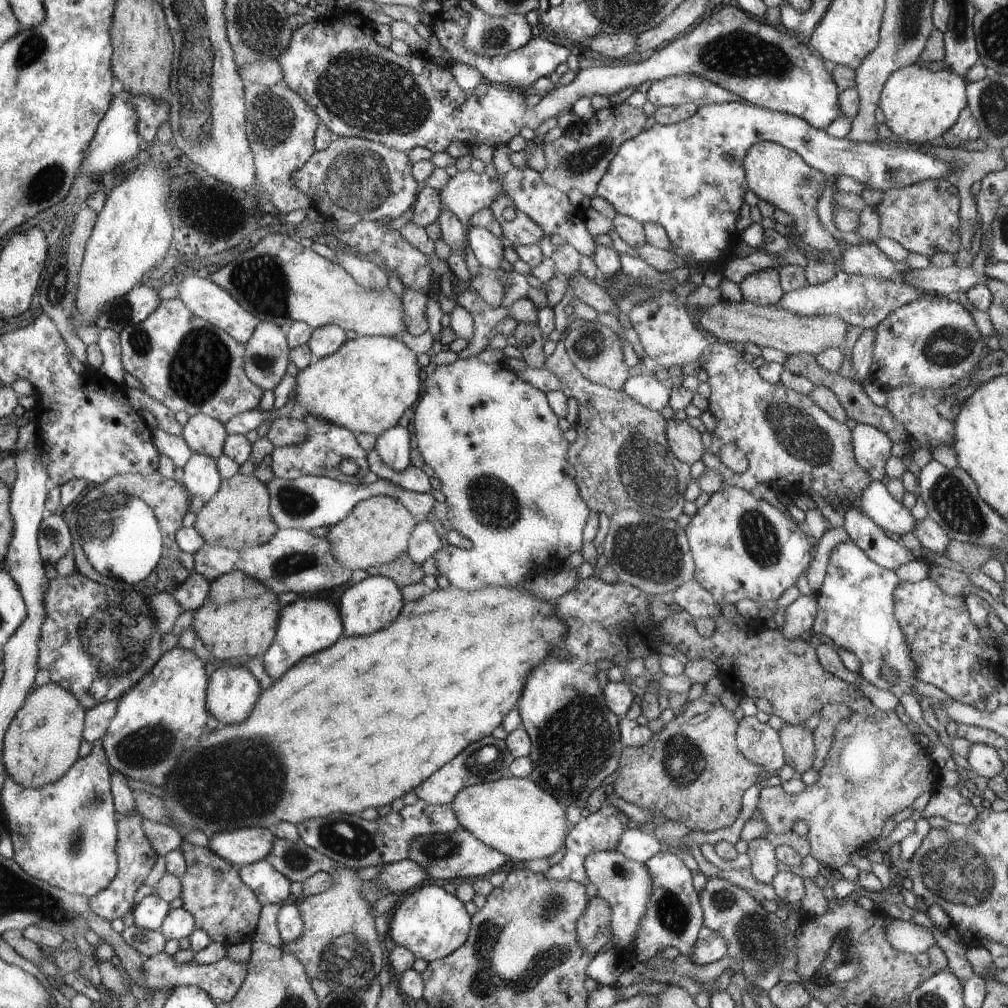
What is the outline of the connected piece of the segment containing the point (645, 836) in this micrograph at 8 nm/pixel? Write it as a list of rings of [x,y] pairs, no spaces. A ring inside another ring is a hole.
[[[626,829],[615,850],[631,861],[644,864],[663,848],[664,844],[660,843],[652,834],[644,833],[639,829]]]

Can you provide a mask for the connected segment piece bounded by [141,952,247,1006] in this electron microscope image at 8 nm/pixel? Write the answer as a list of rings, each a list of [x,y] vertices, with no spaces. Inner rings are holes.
[[[164,952],[145,957],[141,969],[147,988],[154,992],[167,990],[168,996],[170,996],[174,986],[197,986],[204,990],[206,994],[211,995],[211,999],[216,1003],[216,1006],[232,1001],[239,989],[242,988],[243,980],[247,976],[247,964],[237,963],[230,959],[220,959],[210,966],[196,963],[176,964],[174,966],[174,958]]]

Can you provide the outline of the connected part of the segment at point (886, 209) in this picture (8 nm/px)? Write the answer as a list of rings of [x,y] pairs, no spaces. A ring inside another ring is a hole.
[[[922,179],[911,185],[882,191],[880,204],[875,210],[881,218],[880,236],[895,240],[909,252],[927,257],[936,253],[958,253],[961,246],[961,198],[958,189],[947,179]]]

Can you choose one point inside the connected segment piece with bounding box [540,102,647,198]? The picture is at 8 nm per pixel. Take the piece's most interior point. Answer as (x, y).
(578, 159)

